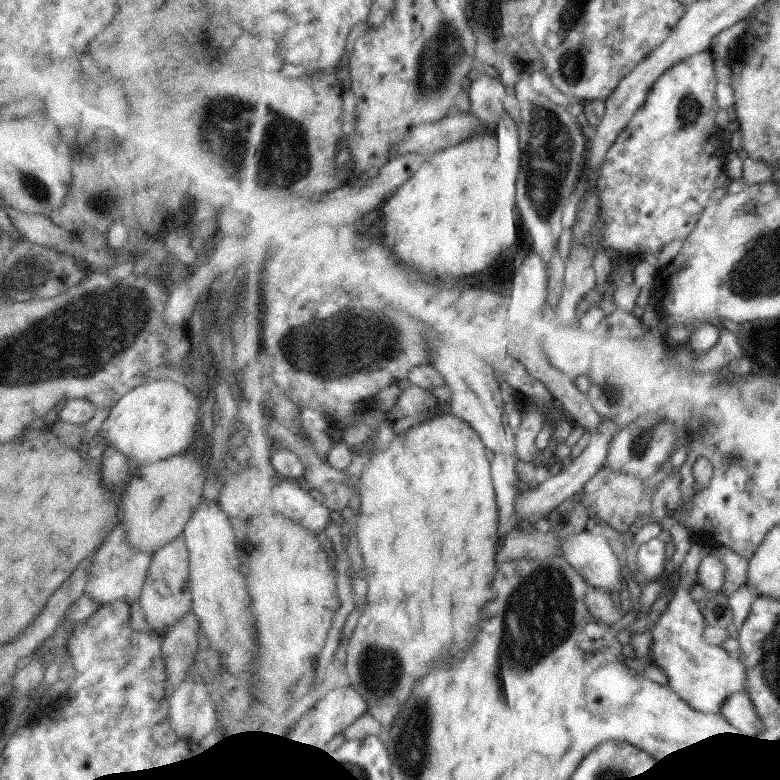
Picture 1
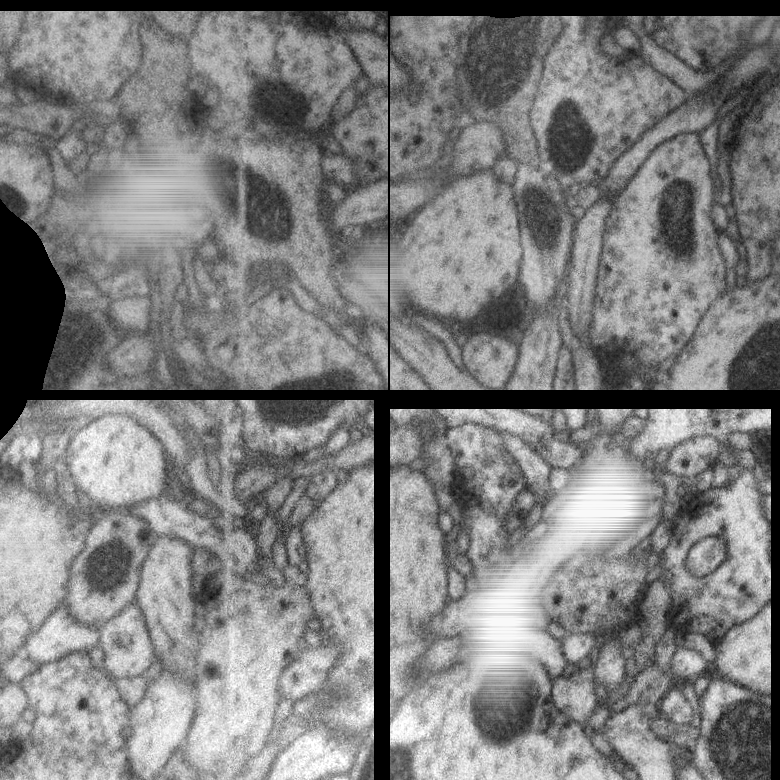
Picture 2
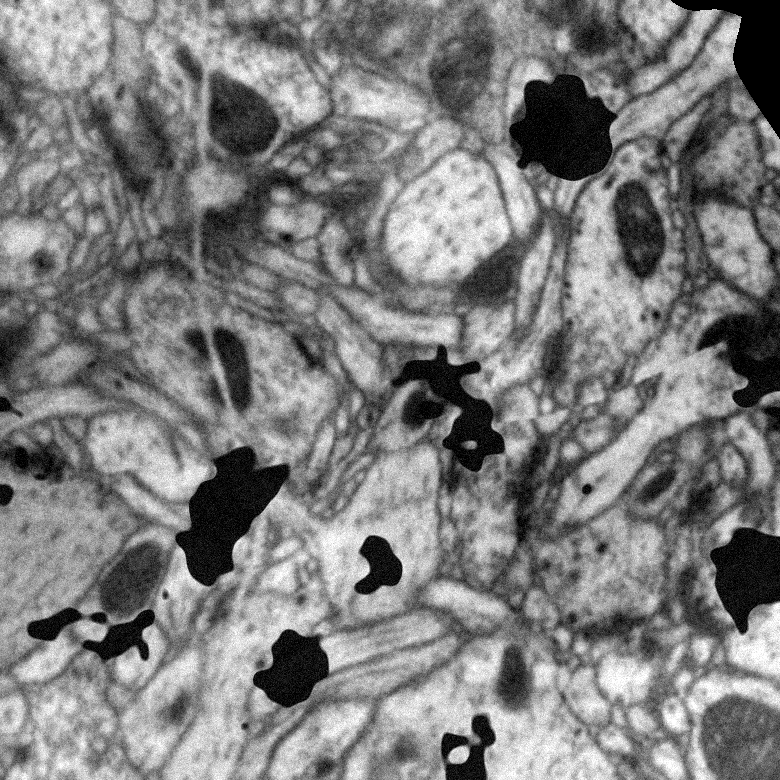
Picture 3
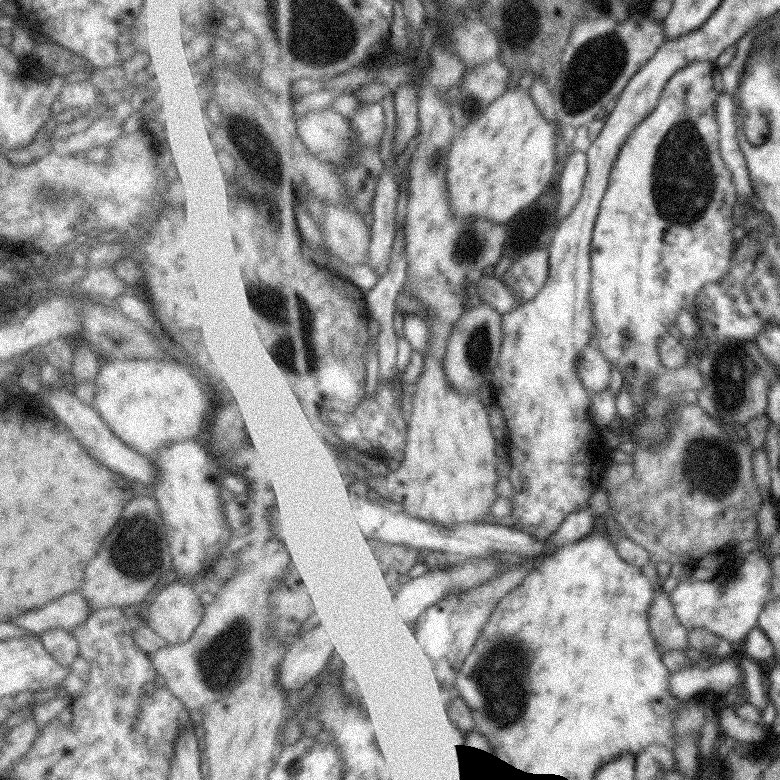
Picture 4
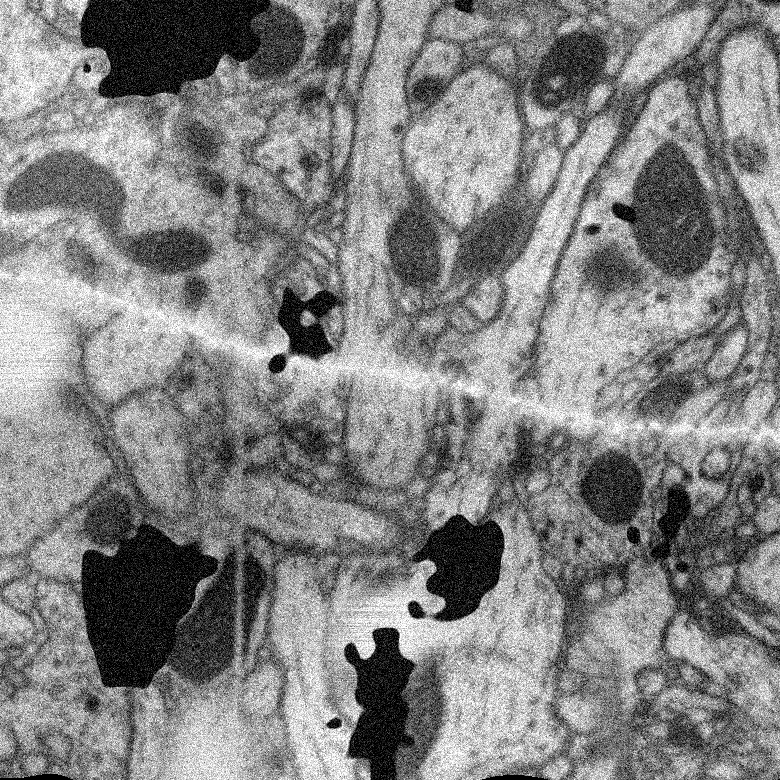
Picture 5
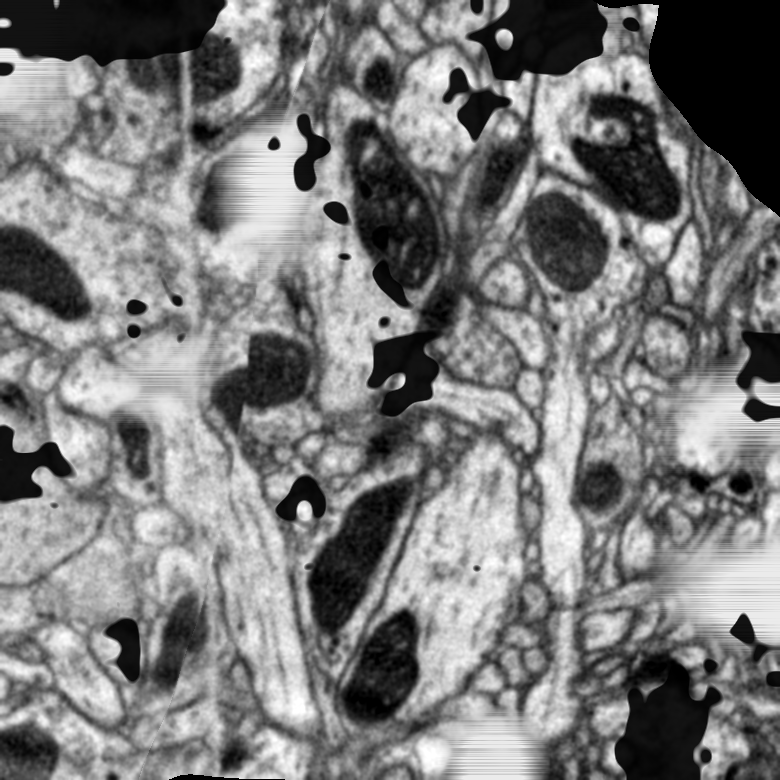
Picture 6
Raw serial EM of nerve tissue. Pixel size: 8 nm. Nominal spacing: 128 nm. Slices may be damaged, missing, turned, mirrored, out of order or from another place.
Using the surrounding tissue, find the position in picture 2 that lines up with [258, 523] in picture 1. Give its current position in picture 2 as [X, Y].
[217, 574]

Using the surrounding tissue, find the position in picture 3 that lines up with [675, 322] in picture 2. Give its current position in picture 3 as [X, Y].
[646, 304]

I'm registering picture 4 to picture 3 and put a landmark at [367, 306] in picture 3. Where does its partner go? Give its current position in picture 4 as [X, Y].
[420, 260]

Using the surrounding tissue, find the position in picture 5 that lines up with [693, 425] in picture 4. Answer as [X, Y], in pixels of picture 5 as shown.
[614, 451]

